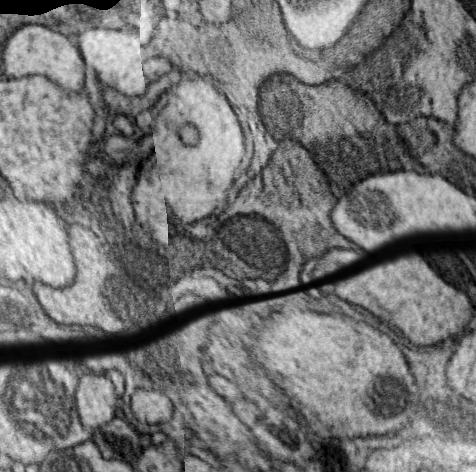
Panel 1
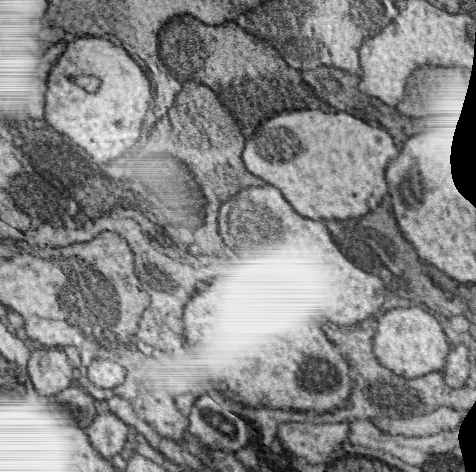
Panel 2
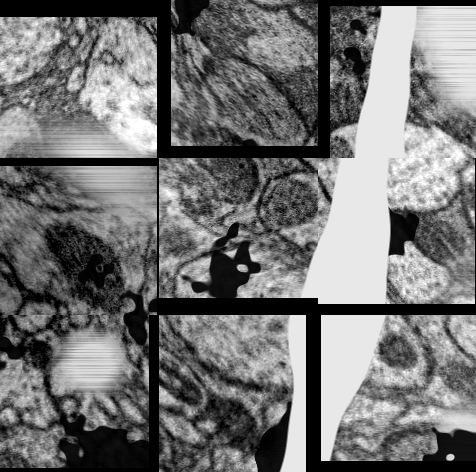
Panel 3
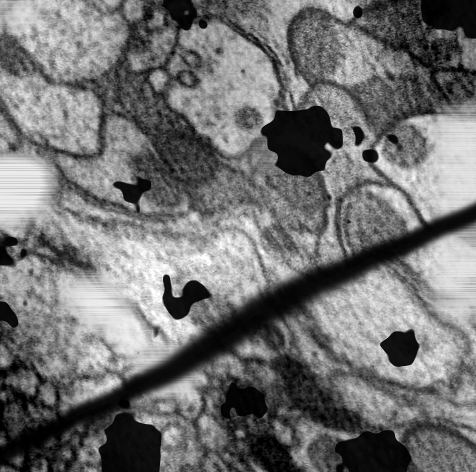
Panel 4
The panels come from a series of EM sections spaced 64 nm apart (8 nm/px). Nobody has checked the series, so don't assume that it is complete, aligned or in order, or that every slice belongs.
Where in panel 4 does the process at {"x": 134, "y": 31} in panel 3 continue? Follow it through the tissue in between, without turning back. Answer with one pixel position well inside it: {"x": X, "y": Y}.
{"x": 235, "y": 104}

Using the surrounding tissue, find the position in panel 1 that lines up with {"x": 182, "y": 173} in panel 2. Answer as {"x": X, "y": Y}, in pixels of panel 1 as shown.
{"x": 266, "y": 230}

